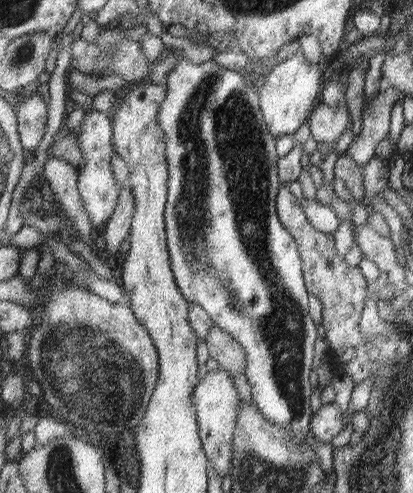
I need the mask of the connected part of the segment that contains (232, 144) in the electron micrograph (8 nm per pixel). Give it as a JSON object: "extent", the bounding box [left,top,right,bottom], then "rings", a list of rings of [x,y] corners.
{"extent":[159,53,317,448],"rings":[[[179,53],[178,64],[170,72],[167,78],[167,96],[162,102],[159,125],[164,128],[168,138],[168,165],[170,177],[168,180],[168,203],[166,204],[166,228],[168,233],[168,251],[170,261],[175,275],[177,286],[181,294],[188,302],[196,302],[202,306],[211,318],[229,336],[238,340],[246,350],[246,370],[244,371],[247,381],[251,384],[253,402],[261,409],[265,418],[273,424],[285,426],[293,432],[295,444],[301,448],[305,446],[305,438],[311,432],[311,370],[313,370],[313,360],[315,360],[315,342],[317,342],[317,326],[311,320],[309,314],[309,291],[304,279],[304,260],[301,258],[300,246],[296,238],[281,223],[277,210],[277,197],[280,186],[280,174],[277,169],[277,161],[280,159],[276,151],[276,136],[268,127],[264,112],[261,108],[259,91],[252,88],[249,82],[240,72],[235,72],[228,66],[221,66],[217,58],[211,58],[204,63],[191,63]]]}

